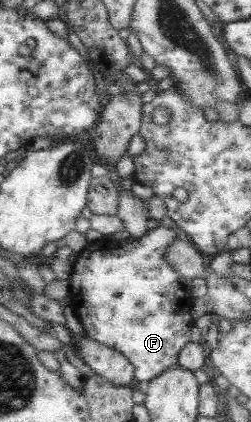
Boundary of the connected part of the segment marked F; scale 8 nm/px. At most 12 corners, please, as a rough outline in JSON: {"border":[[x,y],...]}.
{"border":[[176,231],[96,240],[70,304],[147,384],[192,342]]}

